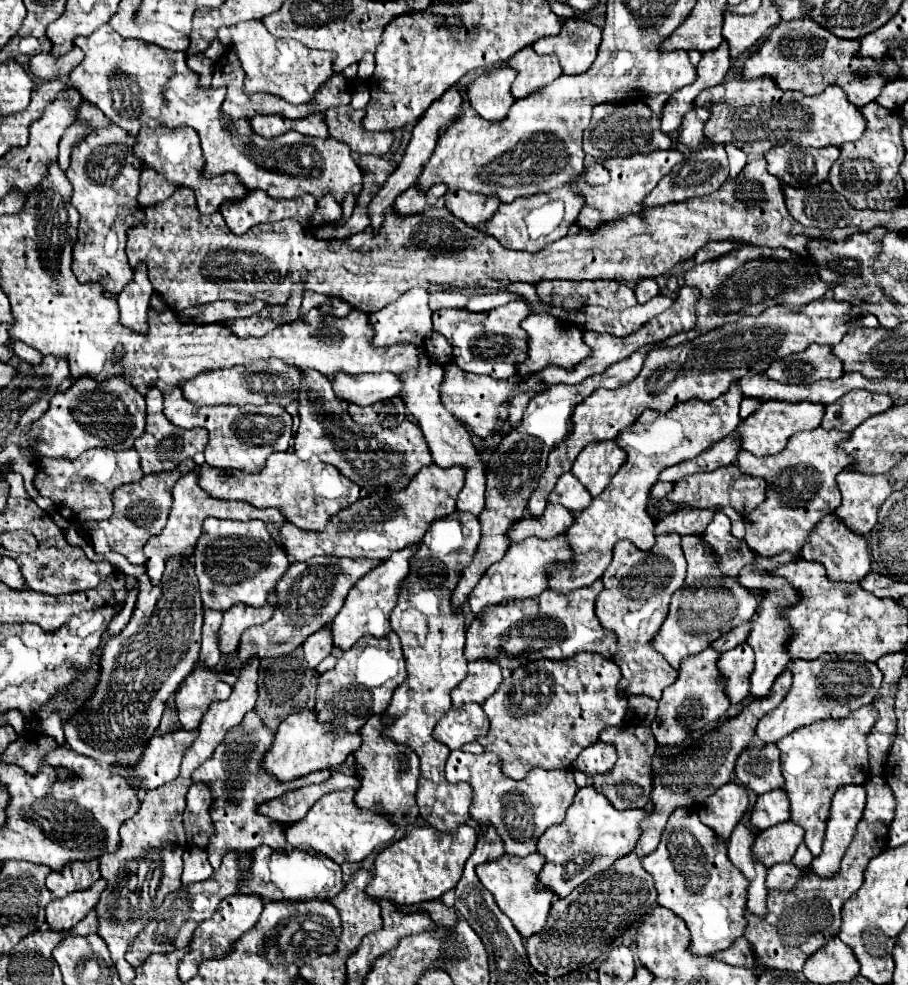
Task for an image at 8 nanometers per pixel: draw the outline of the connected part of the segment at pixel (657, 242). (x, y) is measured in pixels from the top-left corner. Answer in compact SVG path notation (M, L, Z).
M752 158L744 170L740 172L740 176L736 180L728 180L724 182L714 194L708 194L708 196L700 196L700 198L692 198L688 202L678 202L678 204L668 204L668 206L656 206L656 208L646 208L644 214L632 214L628 218L622 218L618 220L616 224L610 224L610 226L602 226L600 230L596 232L590 232L590 230L580 230L576 232L574 236L564 236L562 240L556 240L552 244L548 244L544 250L536 252L536 254L528 254L528 252L516 252L516 250L508 250L504 246L500 246L500 242L484 232L480 232L478 228L472 228L464 222L460 222L456 216L452 216L446 208L442 210L430 210L428 214L412 214L412 216L404 216L400 218L394 210L388 210L386 218L384 218L384 226L375 232L371 227L360 232L360 234L352 234L352 238L346 238L346 240L318 240L312 232L304 230L300 226L300 222L292 222L292 220L280 220L280 222L270 222L270 224L258 224L254 226L250 232L246 232L244 236L236 236L228 230L224 218L220 212L212 214L212 216L204 216L196 210L196 198L192 194L192 190L188 188L178 188L170 198L166 198L164 202L158 202L156 206L150 206L146 208L146 216L144 216L144 222L140 222L140 226L134 226L132 230L128 230L128 242L126 242L126 254L128 254L128 262L130 266L136 266L138 262L148 262L148 277L154 290L164 298L166 306L172 310L172 312L180 312L180 310L186 310L190 306L200 306L200 304L208 304L208 302L216 302L216 300L232 300L232 302L252 302L256 298L264 300L266 304L270 306L284 306L290 292L292 292L292 286L294 284L304 284L306 290L314 290L314 292L320 292L320 294L326 294L326 296L334 296L334 298L342 298L346 300L350 306L354 306L354 310L360 310L360 312L366 312L366 314L372 314L380 308L384 308L388 302L396 302L396 298L400 298L400 294L408 292L410 288L424 288L424 290L436 290L438 286L442 288L476 288L476 286L482 286L482 288L506 288L508 284L512 282L542 282L542 280L554 280L554 278L562 278L562 280L598 280L598 278L604 278L604 280L626 280L626 282L638 282L642 278L656 278L660 274L666 274L670 272L676 264L684 262L684 260L690 260L692 254L696 254L696 250L700 250L706 242L710 240L734 240L734 242L746 242L746 244L752 244L752 246L770 246L770 248L788 248L800 256L806 254L806 244L808 244L808 238L832 238L836 242L848 238L850 234L858 232L858 228L838 228L838 230L830 230L830 232L822 232L822 230L816 230L816 228L804 228L800 226L800 222L796 222L788 210L786 210L786 204L784 204L784 194L782 194L782 188L780 188L780 182L776 178L772 178L766 170L766 160L764 158Z

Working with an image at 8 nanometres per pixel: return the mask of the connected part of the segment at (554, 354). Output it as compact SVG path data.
M532 312L528 318L524 318L522 324L524 324L522 328L528 334L528 356L522 364L518 364L518 374L522 376L540 372L548 364L558 364L566 370L572 370L578 362L590 356L590 348L582 340L582 330L578 330L572 322L558 320L548 312Z

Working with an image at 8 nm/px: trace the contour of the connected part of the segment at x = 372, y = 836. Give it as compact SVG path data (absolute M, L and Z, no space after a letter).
M356 788L330 792L320 798L306 814L306 818L296 822L292 828L286 828L286 840L296 848L310 846L338 864L362 862L366 856L370 856L374 850L382 848L394 838L396 826L392 826L392 822L388 822L388 816L382 812L358 808L354 802L354 794Z

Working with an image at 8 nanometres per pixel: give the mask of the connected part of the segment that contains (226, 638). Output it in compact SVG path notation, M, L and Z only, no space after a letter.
M274 592L268 596L268 602L262 608L252 608L236 604L224 612L224 622L220 628L220 650L222 654L234 654L240 642L240 636L246 628L264 624L274 612Z

